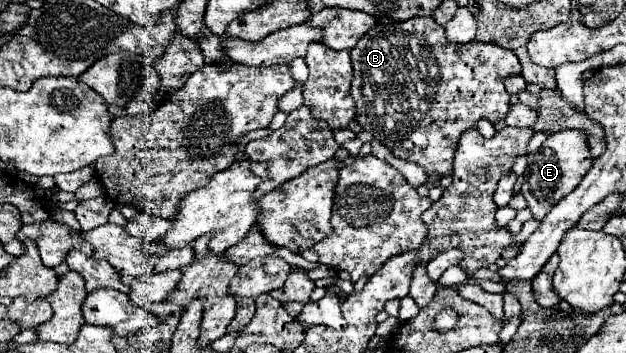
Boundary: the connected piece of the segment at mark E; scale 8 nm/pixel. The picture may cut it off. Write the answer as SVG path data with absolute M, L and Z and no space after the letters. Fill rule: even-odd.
M562 129L558 133L552 133L538 151L528 153L528 165L524 171L524 183L522 183L522 195L528 201L528 209L532 211L532 219L544 219L544 215L558 203L562 197L566 197L578 183L582 181L582 175L592 167L592 155L588 147L588 135L580 129Z

